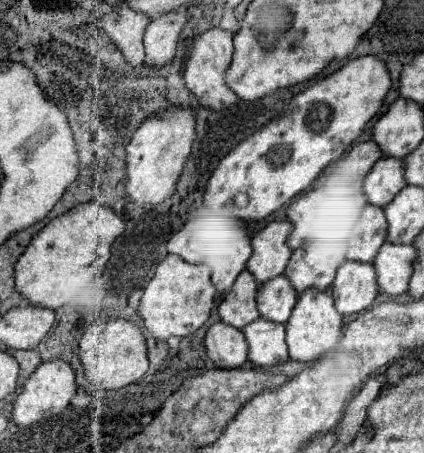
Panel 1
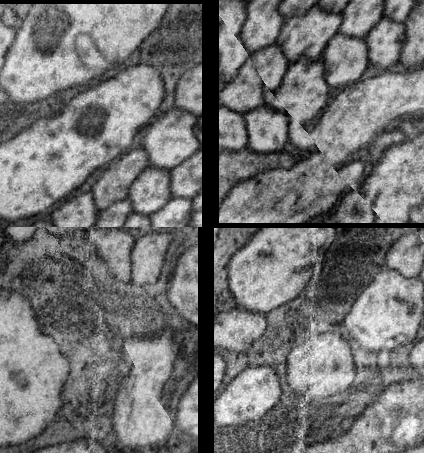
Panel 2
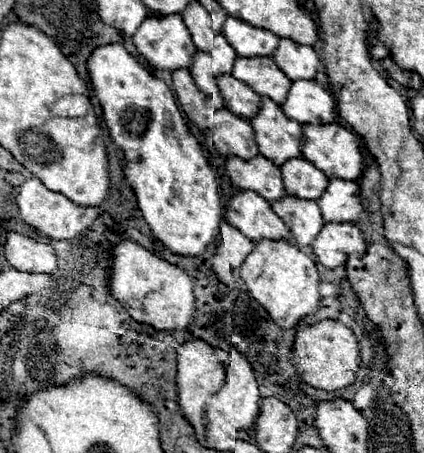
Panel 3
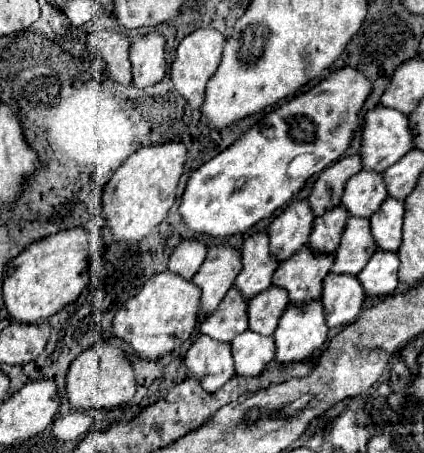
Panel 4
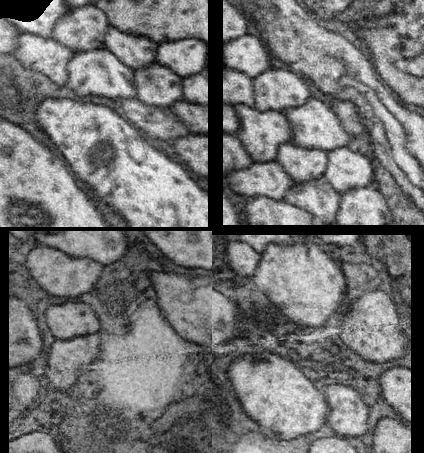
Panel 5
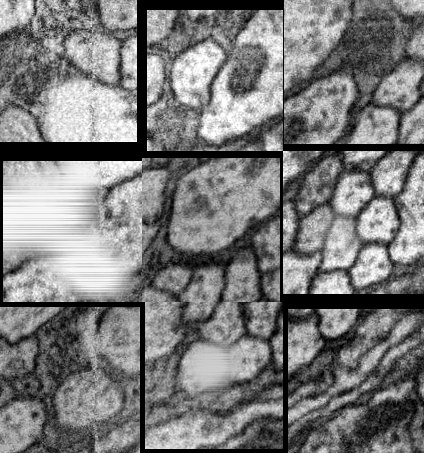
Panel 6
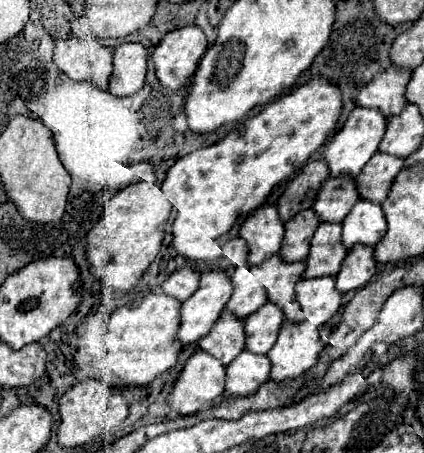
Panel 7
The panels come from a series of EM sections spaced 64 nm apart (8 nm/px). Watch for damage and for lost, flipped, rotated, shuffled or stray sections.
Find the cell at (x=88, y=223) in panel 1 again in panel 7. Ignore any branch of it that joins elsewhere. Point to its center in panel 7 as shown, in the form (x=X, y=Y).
(x=33, y=302)

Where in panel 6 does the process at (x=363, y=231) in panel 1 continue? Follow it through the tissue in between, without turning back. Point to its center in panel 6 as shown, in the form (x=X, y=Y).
(x=341, y=249)

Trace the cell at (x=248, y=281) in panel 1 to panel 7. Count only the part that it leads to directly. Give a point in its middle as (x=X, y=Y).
(x=227, y=340)

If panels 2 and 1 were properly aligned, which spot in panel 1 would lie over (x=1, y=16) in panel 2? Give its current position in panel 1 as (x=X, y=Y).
(x=216, y=22)

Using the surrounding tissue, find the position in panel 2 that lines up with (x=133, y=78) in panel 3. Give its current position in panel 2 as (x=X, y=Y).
(x=126, y=116)

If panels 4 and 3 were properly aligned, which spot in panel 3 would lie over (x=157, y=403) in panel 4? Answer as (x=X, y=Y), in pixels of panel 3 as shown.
(x=370, y=311)

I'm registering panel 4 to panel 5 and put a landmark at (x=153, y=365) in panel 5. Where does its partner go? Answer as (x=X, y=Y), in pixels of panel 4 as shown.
(x=88, y=141)

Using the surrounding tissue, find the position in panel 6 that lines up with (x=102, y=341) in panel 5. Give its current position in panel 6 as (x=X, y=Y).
(x=114, y=85)

